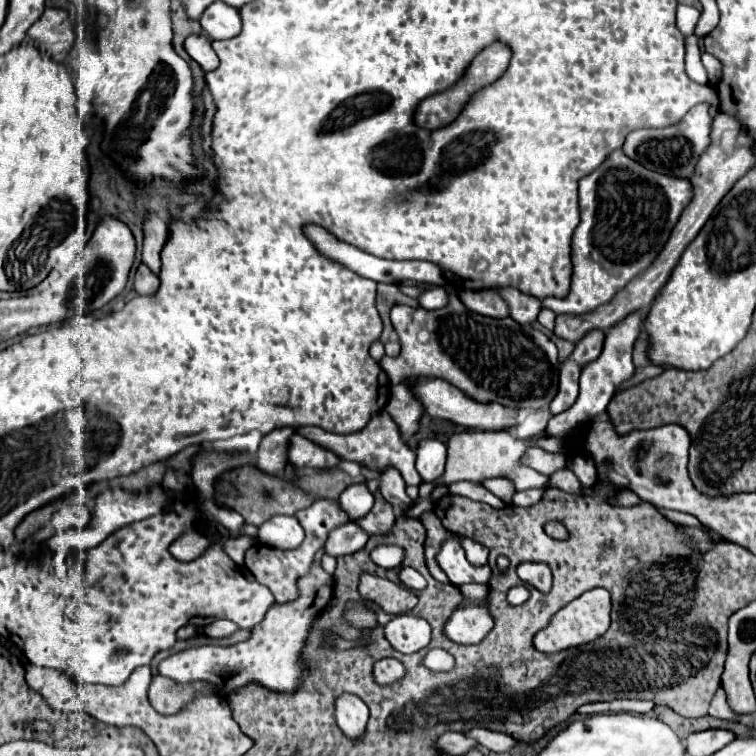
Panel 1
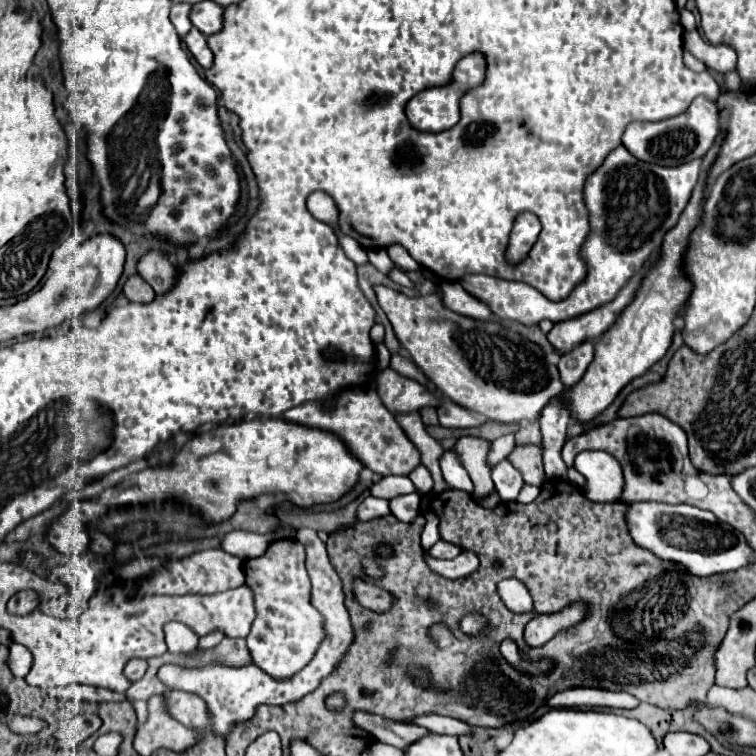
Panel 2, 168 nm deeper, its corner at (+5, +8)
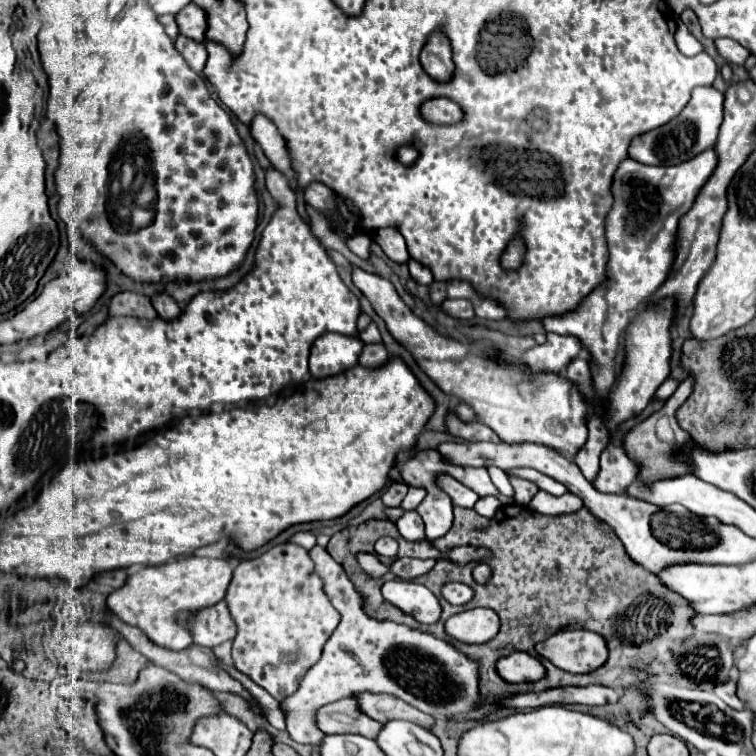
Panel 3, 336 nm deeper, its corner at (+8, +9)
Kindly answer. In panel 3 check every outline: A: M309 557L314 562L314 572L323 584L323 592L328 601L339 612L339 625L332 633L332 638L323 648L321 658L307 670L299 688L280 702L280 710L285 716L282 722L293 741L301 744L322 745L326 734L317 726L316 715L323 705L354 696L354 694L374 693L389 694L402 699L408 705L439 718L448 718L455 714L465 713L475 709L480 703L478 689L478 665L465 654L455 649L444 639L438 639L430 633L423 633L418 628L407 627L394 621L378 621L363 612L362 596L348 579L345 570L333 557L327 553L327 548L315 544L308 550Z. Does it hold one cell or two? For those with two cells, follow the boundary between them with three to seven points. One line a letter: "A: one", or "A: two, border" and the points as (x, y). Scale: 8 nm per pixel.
A: one

